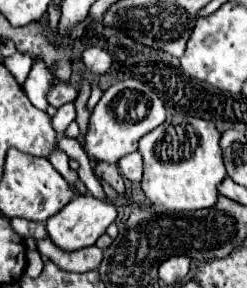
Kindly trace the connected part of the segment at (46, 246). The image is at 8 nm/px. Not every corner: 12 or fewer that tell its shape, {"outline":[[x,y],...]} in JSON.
{"outline":[[49,238],[37,250],[67,272],[97,270],[97,246],[63,252]]}

